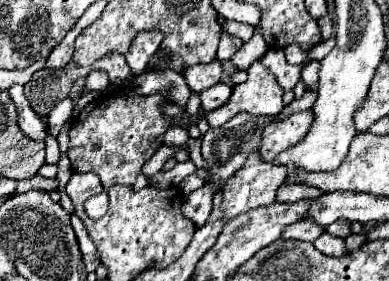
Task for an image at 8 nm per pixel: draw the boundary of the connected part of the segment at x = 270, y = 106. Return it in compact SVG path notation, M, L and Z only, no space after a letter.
M254 62L248 68L248 80L234 86L230 100L206 114L208 124L210 128L220 128L242 110L250 114L276 116L284 108L282 94L284 90L276 82L274 74L260 62Z

